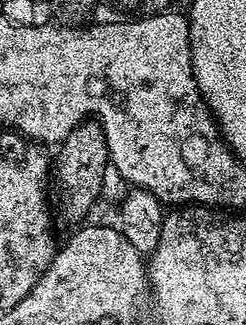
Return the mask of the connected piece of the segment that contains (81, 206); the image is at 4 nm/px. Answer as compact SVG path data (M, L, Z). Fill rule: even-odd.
M97 120L81 121L63 139L58 151L56 185L58 181L58 201L62 204L62 217L66 221L78 221L74 223L85 222L89 218L86 216L93 211L94 204L103 196L102 184L105 179L105 171L111 165L106 133Z

